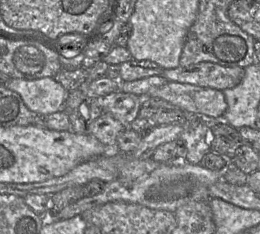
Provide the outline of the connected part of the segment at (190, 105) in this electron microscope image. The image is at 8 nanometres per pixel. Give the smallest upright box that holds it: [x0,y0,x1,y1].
[147,82,227,122]

